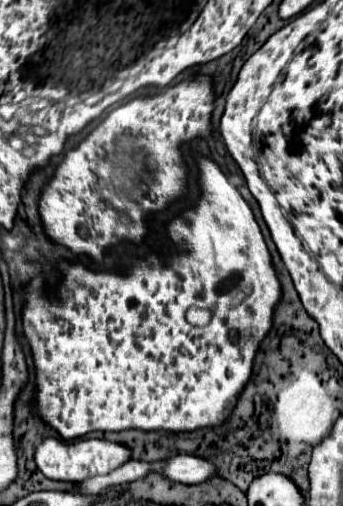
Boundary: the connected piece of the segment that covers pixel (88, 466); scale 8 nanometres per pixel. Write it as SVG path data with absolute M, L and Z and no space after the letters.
M46 437L34 453L34 461L38 469L48 477L56 481L70 481L70 483L82 483L94 475L106 475L120 467L124 461L130 461L132 449L126 445L112 443L108 439L82 439L82 443L64 443L62 439Z

